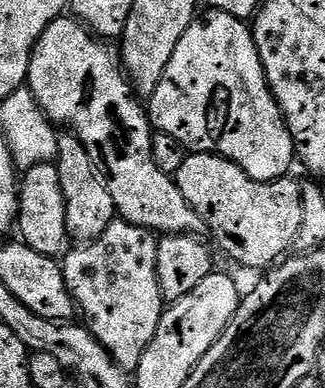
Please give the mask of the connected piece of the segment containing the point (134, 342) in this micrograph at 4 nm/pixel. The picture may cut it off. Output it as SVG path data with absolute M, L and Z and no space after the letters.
M117 220L92 242L76 244L63 255L64 279L79 313L84 313L83 325L110 352L110 356L126 371L134 372L142 360L142 352L154 340L158 324L162 320L166 303L158 284L158 238L155 233L138 224Z

